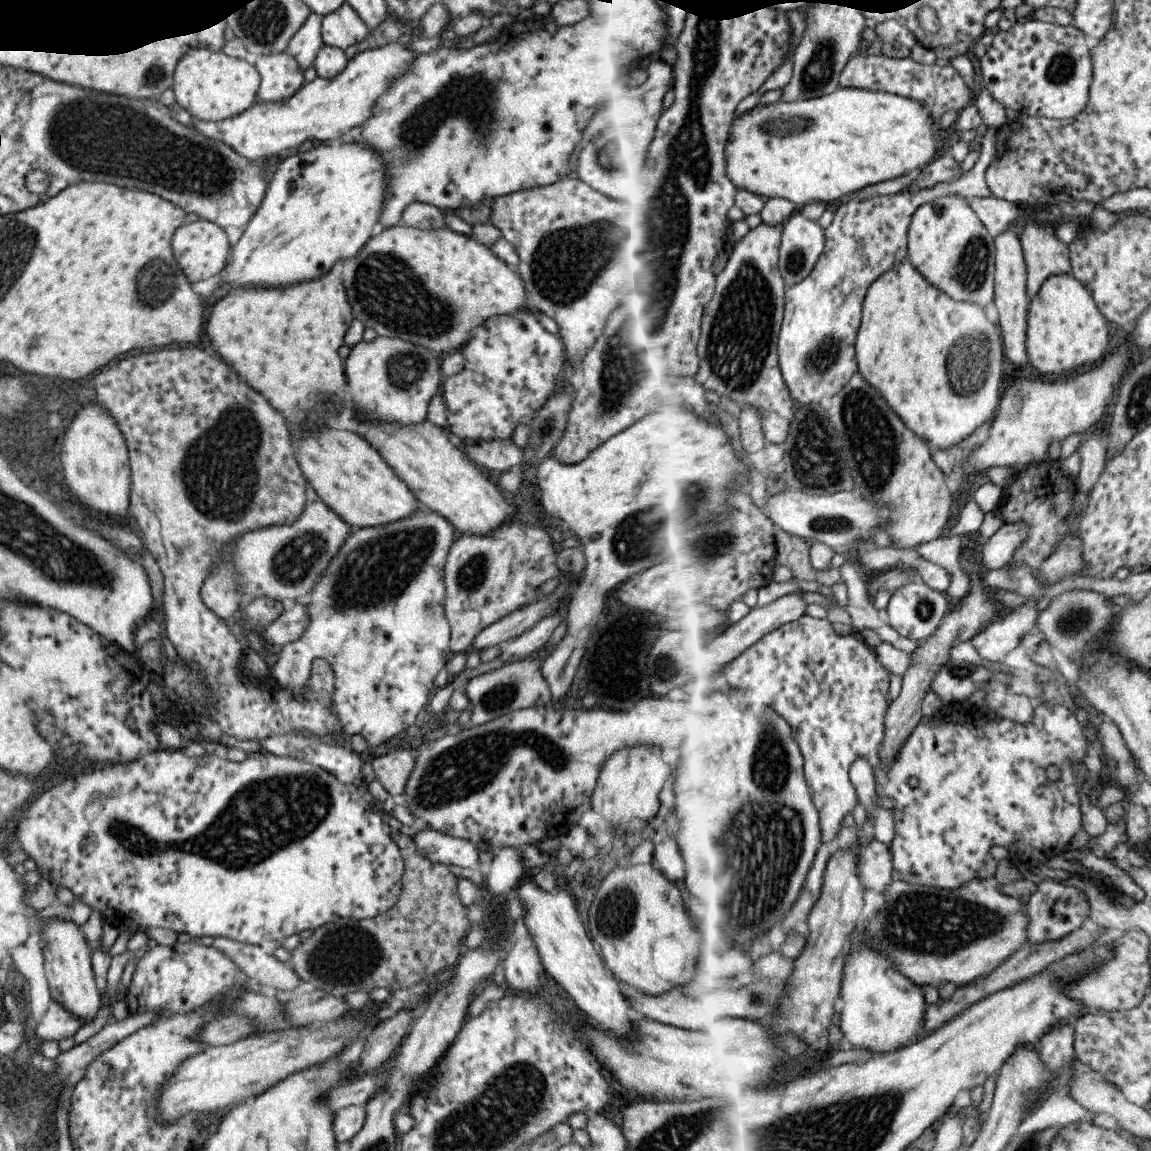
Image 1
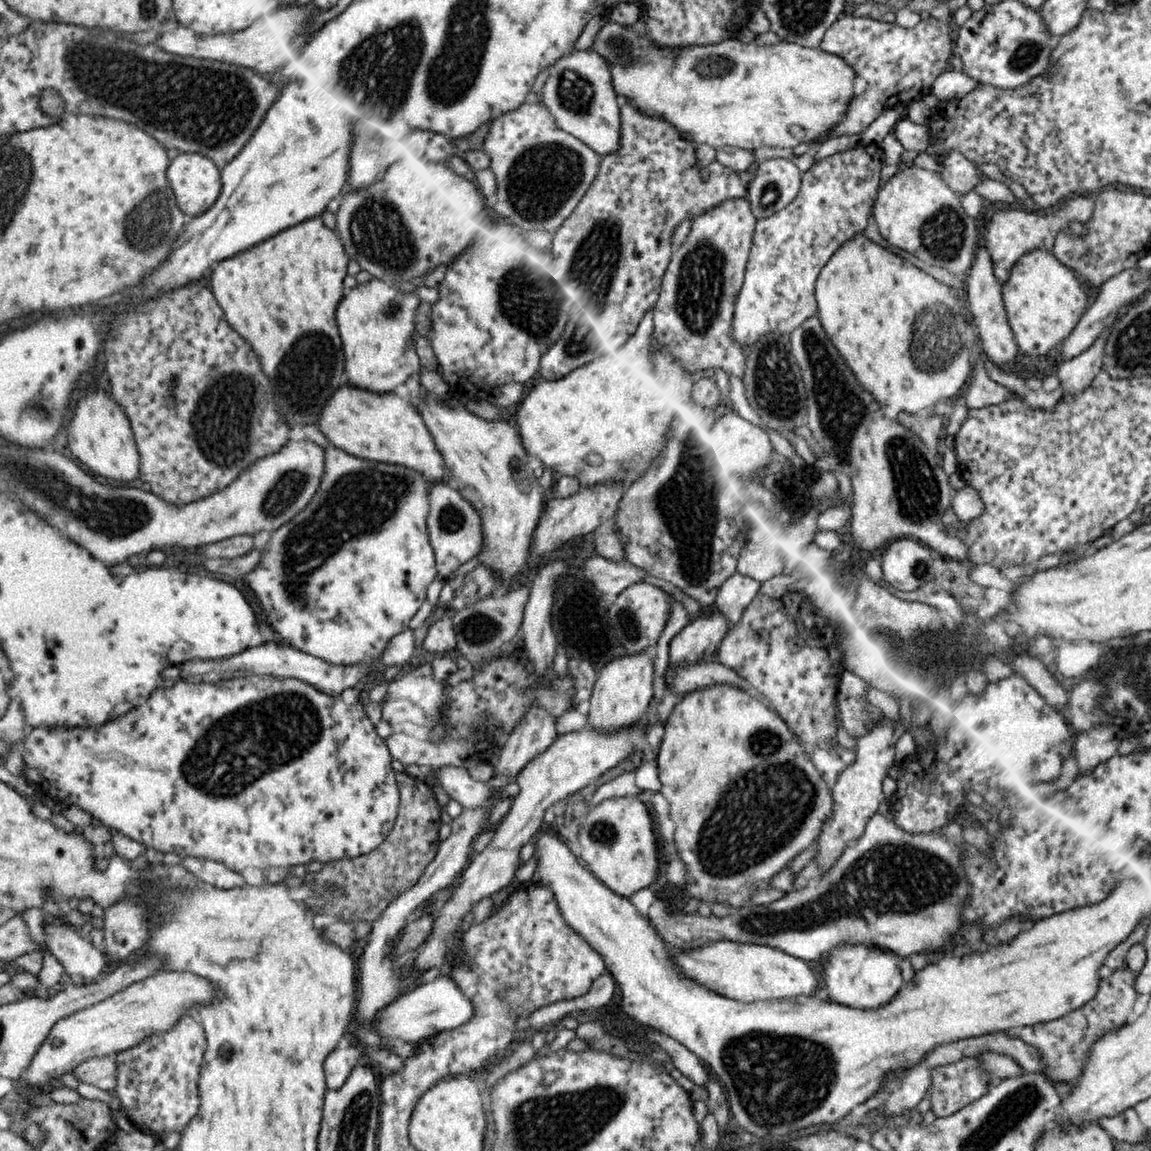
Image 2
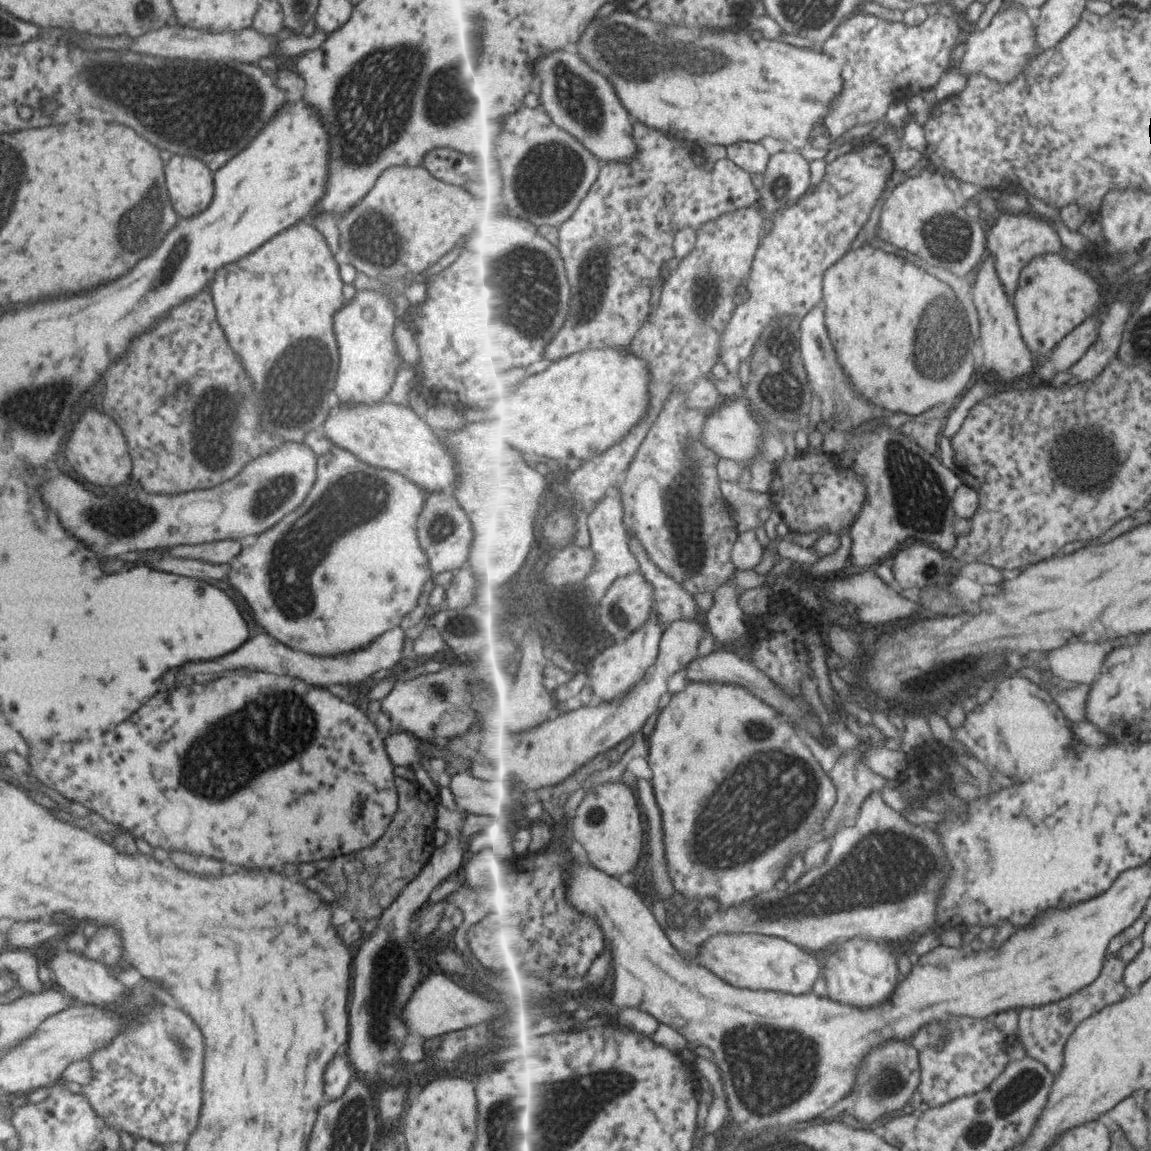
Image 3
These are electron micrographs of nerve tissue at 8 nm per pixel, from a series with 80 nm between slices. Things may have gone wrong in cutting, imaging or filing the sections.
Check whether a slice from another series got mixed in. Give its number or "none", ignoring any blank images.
none

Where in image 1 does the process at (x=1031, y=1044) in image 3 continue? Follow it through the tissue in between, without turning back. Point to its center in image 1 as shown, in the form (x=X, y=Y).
(x=1121, y=1046)

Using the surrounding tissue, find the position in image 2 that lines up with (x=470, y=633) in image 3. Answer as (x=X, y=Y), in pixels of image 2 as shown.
(x=474, y=632)

